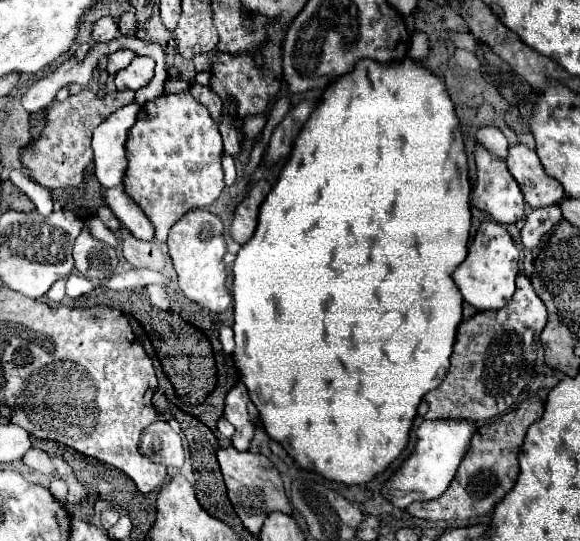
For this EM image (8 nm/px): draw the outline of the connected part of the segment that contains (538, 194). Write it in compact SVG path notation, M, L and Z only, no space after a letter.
M525 145L509 147L507 167L521 187L525 203L533 207L557 205L563 199L563 187L549 175L545 175L543 165L535 151Z

